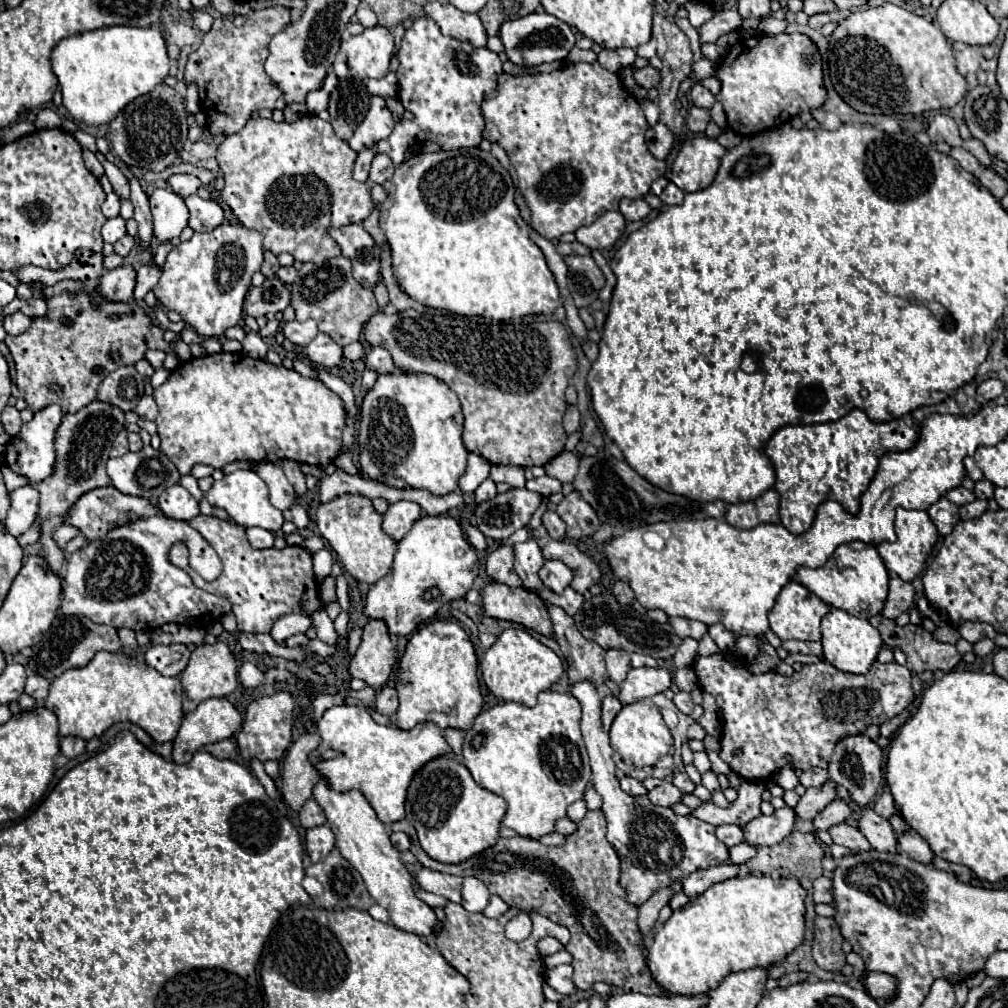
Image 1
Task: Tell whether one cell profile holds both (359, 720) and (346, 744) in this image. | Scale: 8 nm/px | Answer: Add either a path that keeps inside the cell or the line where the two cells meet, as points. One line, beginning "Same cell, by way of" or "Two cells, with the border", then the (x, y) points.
Same cell, by way of (356, 734)

